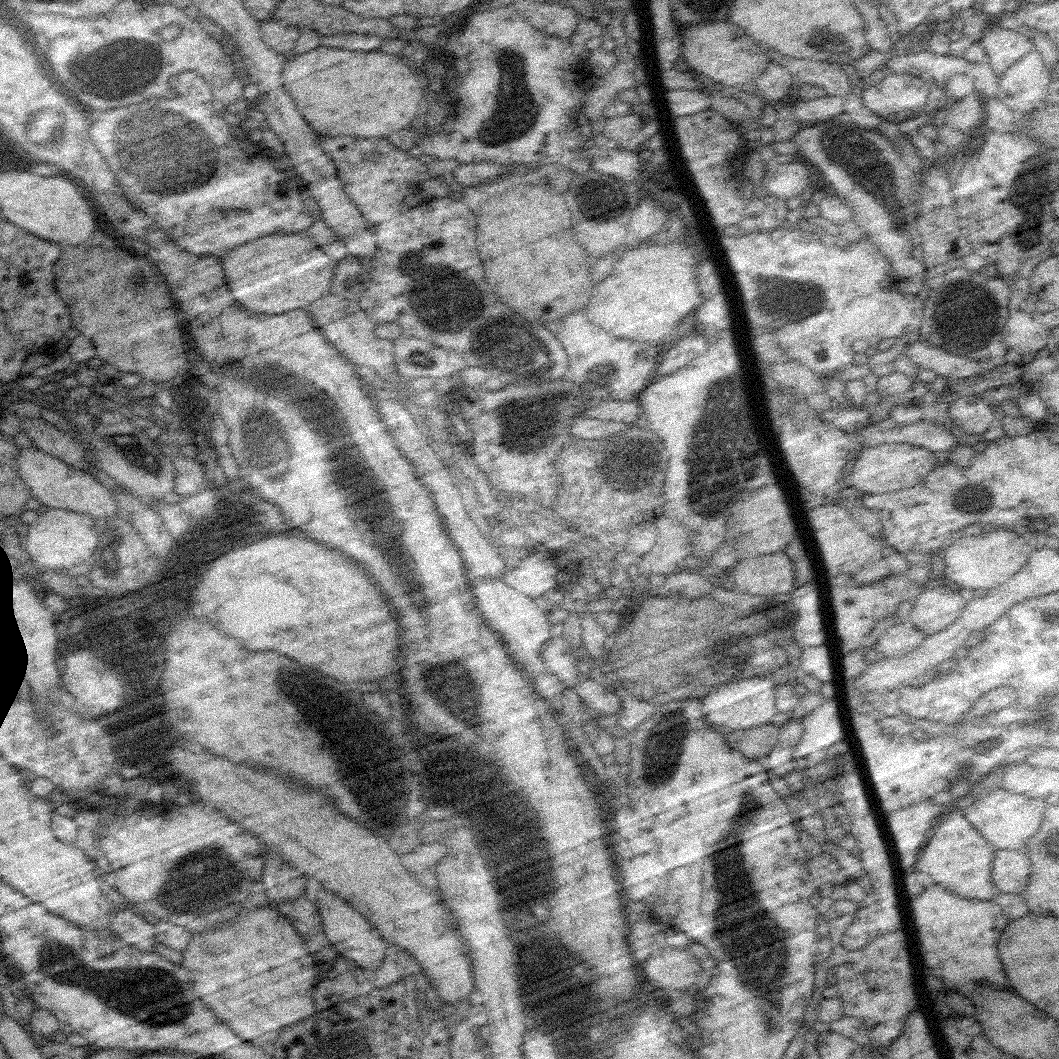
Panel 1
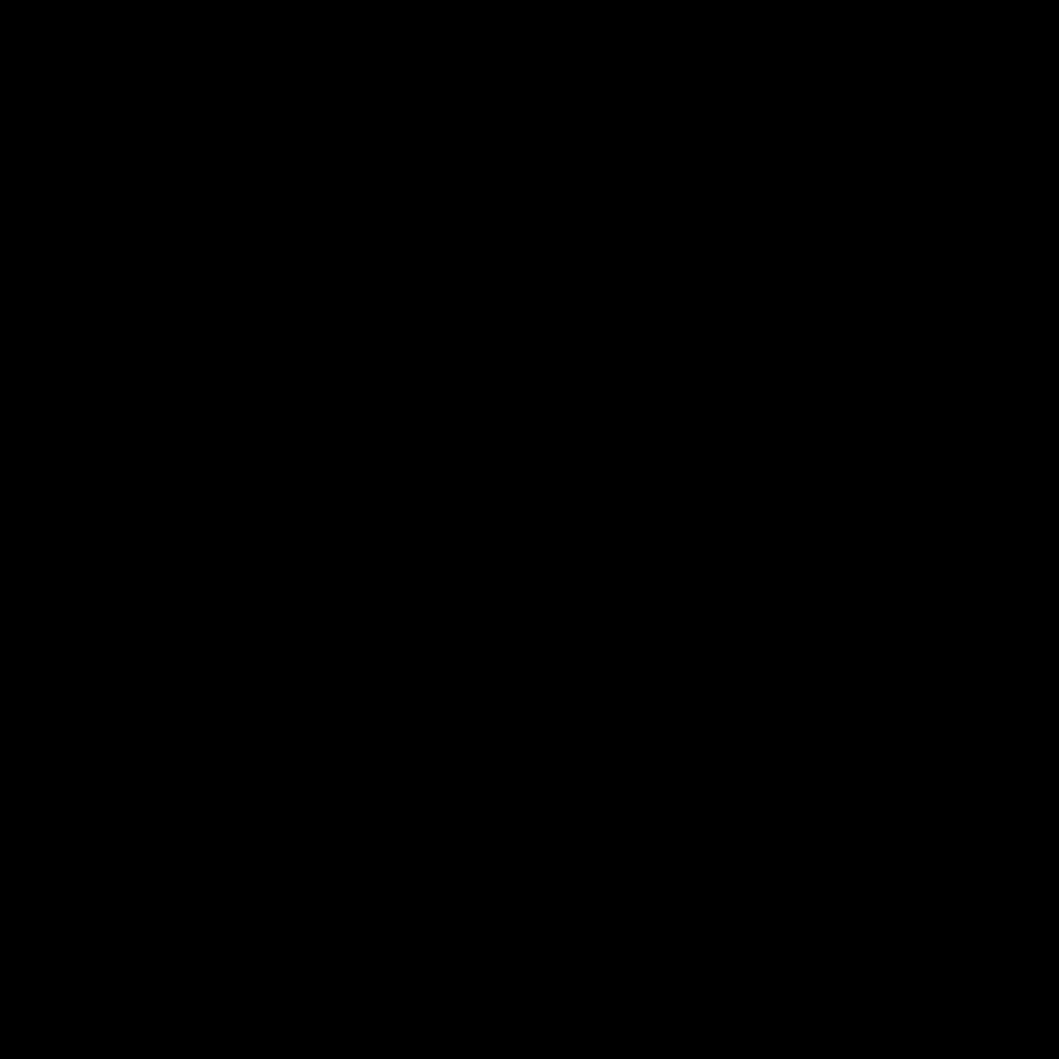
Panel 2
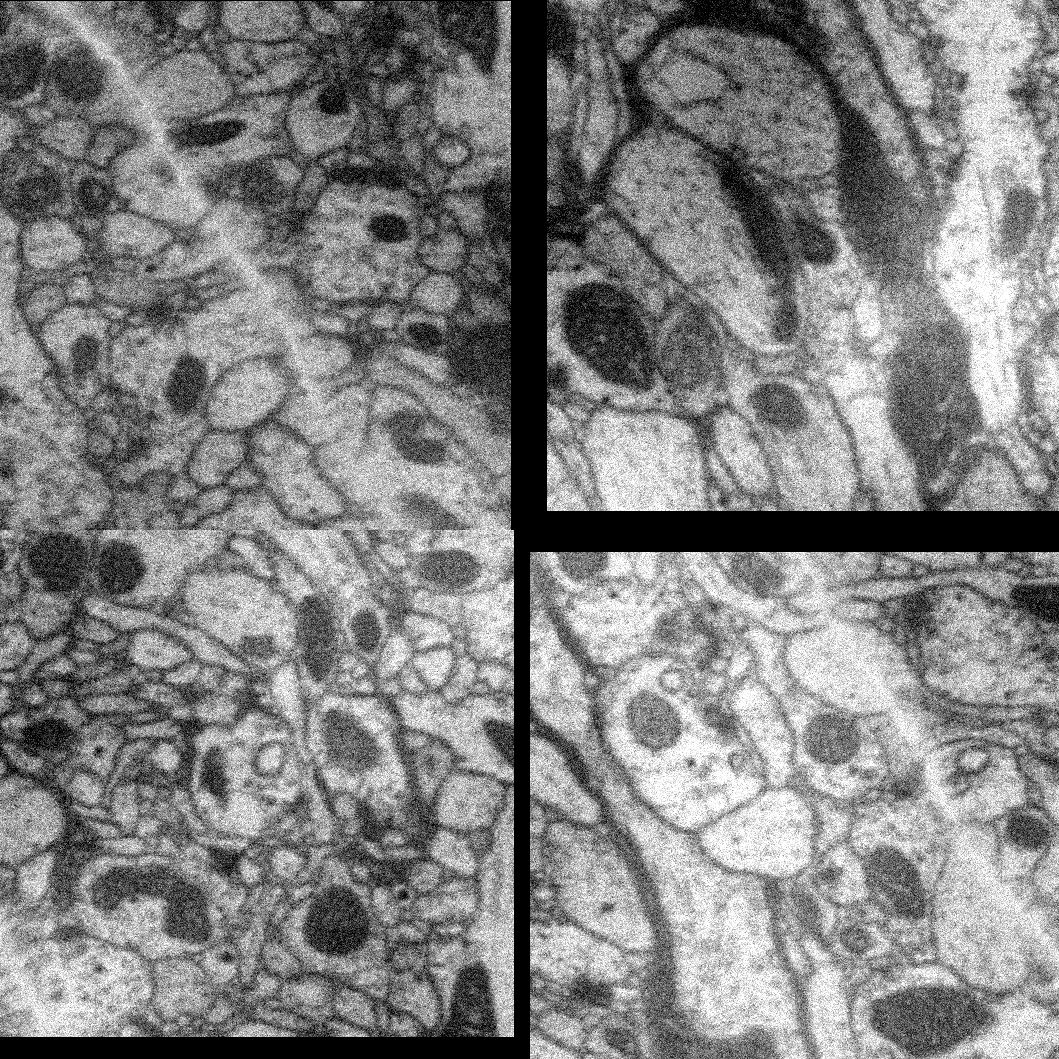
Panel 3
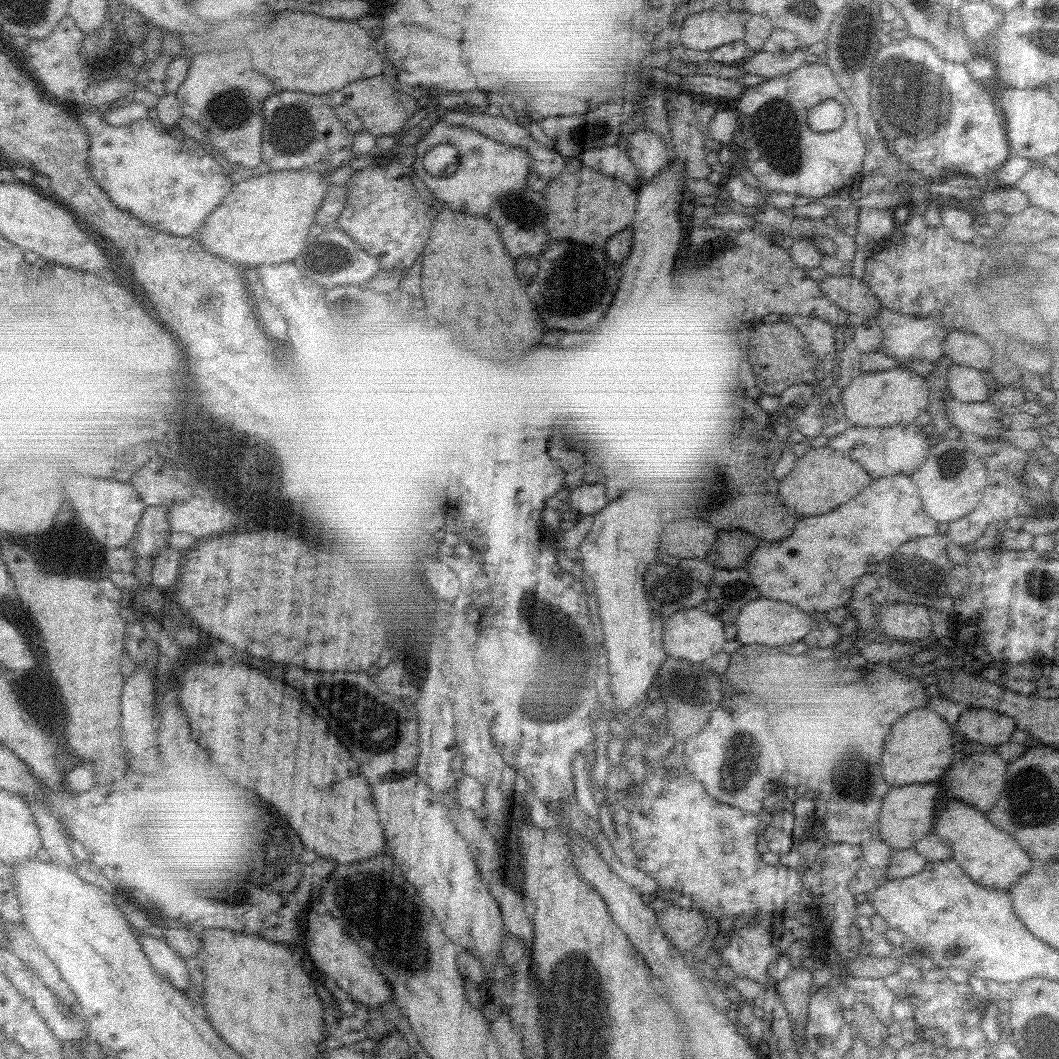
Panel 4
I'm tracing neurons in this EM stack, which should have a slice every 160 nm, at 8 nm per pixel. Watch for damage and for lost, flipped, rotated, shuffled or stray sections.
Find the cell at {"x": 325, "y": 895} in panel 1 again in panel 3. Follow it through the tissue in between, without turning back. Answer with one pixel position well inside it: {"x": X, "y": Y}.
{"x": 742, "y": 452}

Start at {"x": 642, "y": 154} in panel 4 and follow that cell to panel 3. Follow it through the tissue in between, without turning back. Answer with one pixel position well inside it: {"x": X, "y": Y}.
{"x": 84, "y": 788}

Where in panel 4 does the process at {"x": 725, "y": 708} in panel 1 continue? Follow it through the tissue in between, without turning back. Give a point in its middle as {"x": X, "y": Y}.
{"x": 694, "y": 635}

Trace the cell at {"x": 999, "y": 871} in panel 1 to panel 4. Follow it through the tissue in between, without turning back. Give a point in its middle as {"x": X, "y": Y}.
{"x": 1034, "y": 809}

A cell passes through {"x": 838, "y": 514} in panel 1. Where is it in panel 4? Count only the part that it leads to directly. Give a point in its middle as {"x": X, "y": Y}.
{"x": 824, "y": 479}

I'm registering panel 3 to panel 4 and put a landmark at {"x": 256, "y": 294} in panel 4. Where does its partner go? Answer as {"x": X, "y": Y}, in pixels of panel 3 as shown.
{"x": 765, "y": 904}

